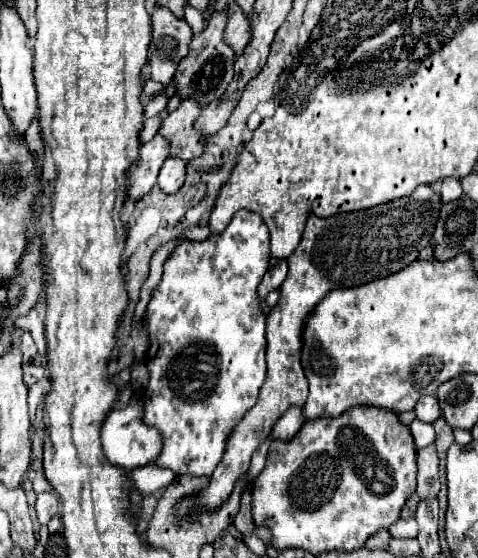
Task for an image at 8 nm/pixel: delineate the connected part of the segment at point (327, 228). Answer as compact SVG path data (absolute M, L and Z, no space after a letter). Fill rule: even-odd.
M418 186L414 194L406 198L398 198L368 210L334 214L330 218L308 218L298 248L288 256L288 276L280 286L280 302L276 308L272 308L272 312L266 318L268 374L260 396L256 404L248 410L248 414L240 420L236 430L230 434L228 448L224 452L224 458L220 460L220 466L216 466L210 484L198 496L184 498L180 504L180 514L192 512L198 506L218 508L230 496L230 490L234 488L236 480L248 470L252 452L268 438L276 420L290 406L306 402L308 380L300 366L302 318L306 318L306 314L314 310L316 302L320 302L330 290L354 288L376 278L394 274L404 266L412 264L418 256L418 250L430 242L430 230L436 222L440 204L440 194L436 194L430 186ZM380 228L388 228L392 236L380 238ZM404 230L408 232L406 236Z

